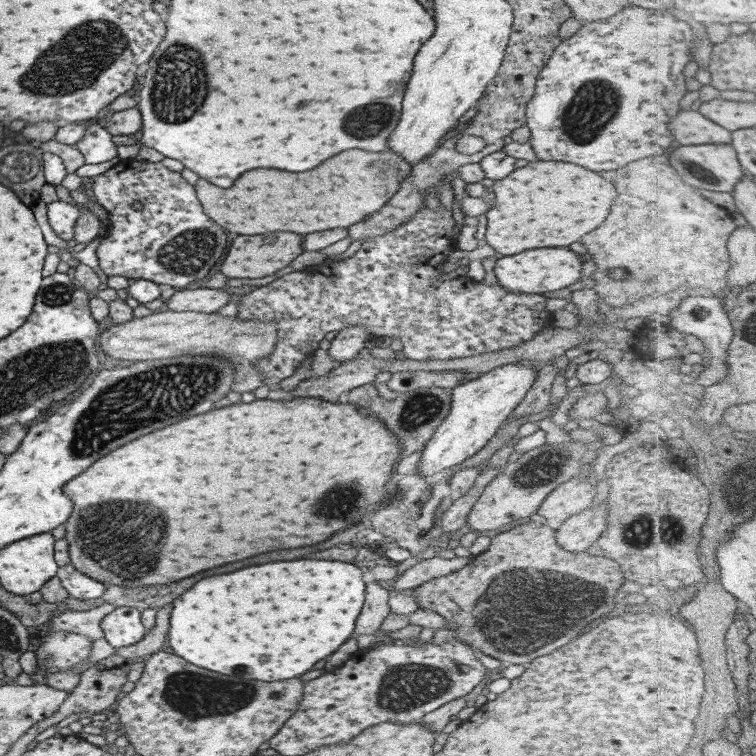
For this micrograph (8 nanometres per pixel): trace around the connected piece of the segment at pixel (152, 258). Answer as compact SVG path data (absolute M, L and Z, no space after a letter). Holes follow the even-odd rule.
M119 159L116 165L92 180L94 198L109 215L109 226L95 251L97 266L105 276L125 276L130 281L143 279L186 288L191 283L199 284L223 254L227 246L223 230L201 212L194 186L188 184L179 172L171 172L161 163ZM137 202L143 205L141 210L133 210L132 203Z

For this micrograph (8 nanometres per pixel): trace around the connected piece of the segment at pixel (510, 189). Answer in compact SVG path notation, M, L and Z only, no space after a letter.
M549 160L529 162L496 180L489 190L493 190L495 204L485 212L484 242L501 256L511 256L525 248L569 246L603 222L615 198L613 186L601 176L575 164Z

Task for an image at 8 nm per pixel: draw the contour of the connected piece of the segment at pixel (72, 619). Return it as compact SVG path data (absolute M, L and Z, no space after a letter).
M105 603L91 610L63 610L61 614L49 618L49 631L67 631L89 637L91 642L100 643L103 639L100 622L105 614L117 607L114 603Z

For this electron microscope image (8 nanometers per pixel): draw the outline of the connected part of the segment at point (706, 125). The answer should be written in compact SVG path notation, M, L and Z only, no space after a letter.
M696 108L693 112L681 112L671 122L670 129L673 131L676 146L729 144L733 138L731 130L727 130L717 122L709 120Z

